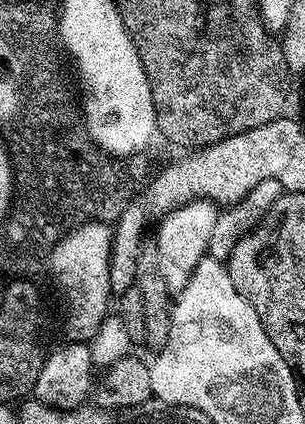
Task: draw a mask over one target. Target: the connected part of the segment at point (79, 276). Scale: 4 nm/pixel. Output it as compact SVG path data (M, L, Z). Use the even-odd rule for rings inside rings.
M86 222L77 230L64 235L58 242L53 243L50 254L50 274L54 277L54 286L62 293L62 302L66 305L66 338L70 340L89 340L94 337L94 327L99 326L108 316L106 305L111 305L112 295L108 268L110 267L110 239L112 230L105 222Z

